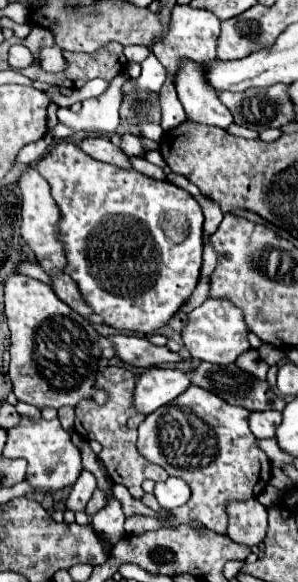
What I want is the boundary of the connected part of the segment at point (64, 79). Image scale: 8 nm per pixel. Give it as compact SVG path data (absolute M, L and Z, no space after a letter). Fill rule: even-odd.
M109 42L109 46L103 46L103 50L83 54L83 52L63 52L69 66L61 74L47 74L37 66L23 68L21 72L39 82L47 82L53 86L67 86L67 88L81 88L91 78L103 78L111 80L115 74L119 74L125 68L125 56L123 46L117 42Z

